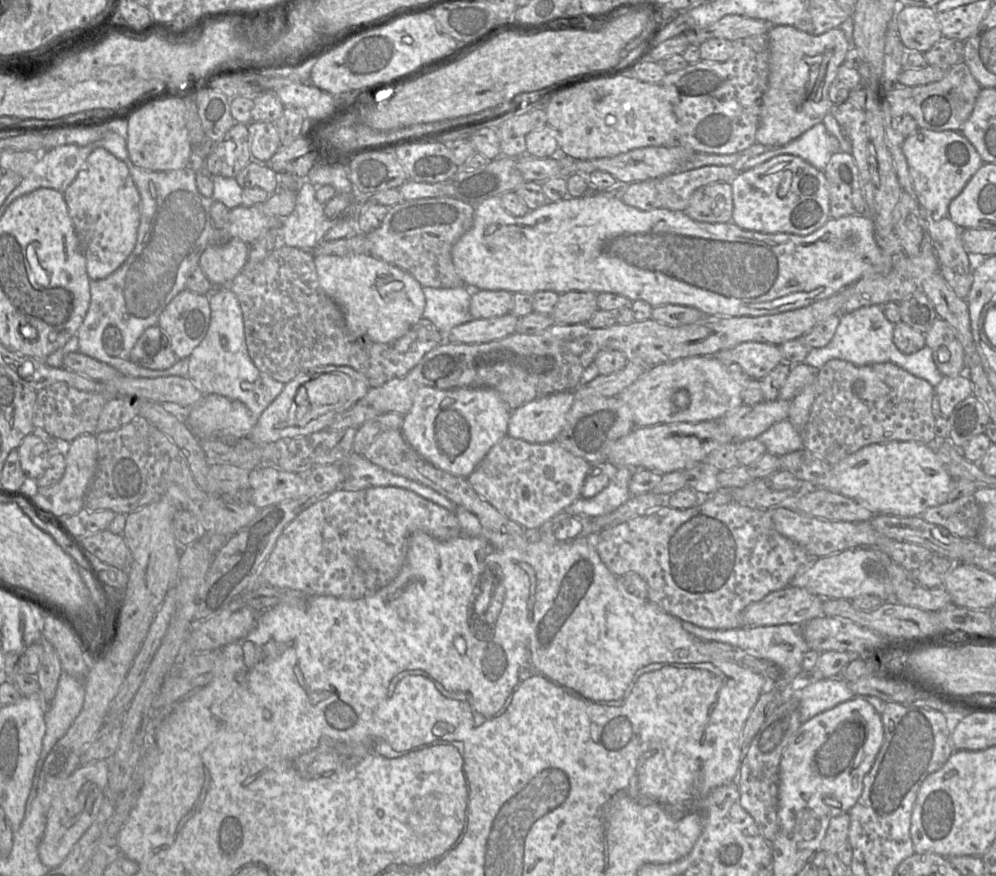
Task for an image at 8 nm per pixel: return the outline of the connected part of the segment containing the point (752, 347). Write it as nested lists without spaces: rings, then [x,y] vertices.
[[[754,341],[743,342],[712,356],[728,366],[738,364],[751,379],[758,380],[783,362],[778,345]]]

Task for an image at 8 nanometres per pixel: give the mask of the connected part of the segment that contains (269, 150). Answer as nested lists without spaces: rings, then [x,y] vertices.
[[[251,121],[248,124],[248,132],[253,160],[266,163],[280,147],[280,139],[275,124]]]

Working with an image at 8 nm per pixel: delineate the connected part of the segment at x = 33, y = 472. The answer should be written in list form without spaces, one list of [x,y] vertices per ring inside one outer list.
[[[34,430],[17,448],[21,468],[29,480],[37,480],[46,470],[50,456],[47,439]]]

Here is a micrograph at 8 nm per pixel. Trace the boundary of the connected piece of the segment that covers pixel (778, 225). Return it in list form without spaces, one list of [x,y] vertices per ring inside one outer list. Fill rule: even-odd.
[[[776,156],[753,169],[741,171],[730,184],[733,194],[732,222],[744,230],[807,236],[831,219],[824,171],[816,169],[800,157]],[[786,172],[791,172],[791,185],[787,194],[780,197],[778,190]]]

